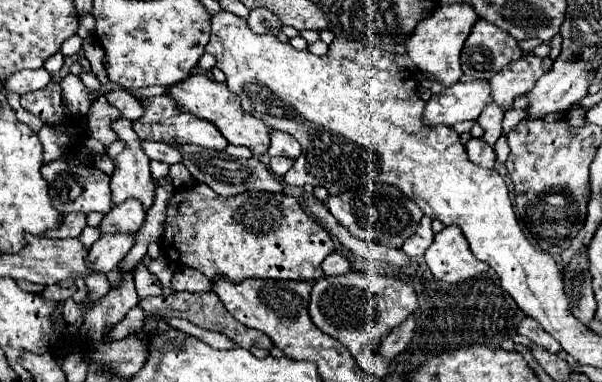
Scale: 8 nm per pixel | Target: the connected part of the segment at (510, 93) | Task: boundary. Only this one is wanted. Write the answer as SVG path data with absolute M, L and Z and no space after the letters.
M523 55L521 59L503 67L489 83L493 89L493 99L499 107L511 109L515 97L529 93L537 79L551 69L553 61L549 57L541 59L535 55Z

